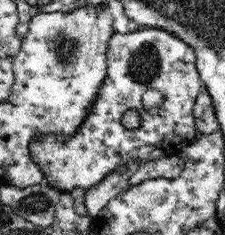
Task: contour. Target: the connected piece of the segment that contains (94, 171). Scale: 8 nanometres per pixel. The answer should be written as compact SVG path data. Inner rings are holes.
M133 27L129 33L116 33L116 38L112 38L112 66L108 66L107 78L103 82L102 90L96 100L96 114L88 118L88 122L83 122L76 134L72 134L71 140L61 140L54 134L40 134L31 143L32 155L44 169L52 188L62 189L62 194L71 193L75 188L88 189L98 186L104 181L108 174L124 170L131 162L142 164L142 162L152 161L163 156L172 154L183 154L187 147L197 138L198 126L195 126L195 102L196 97L203 87L198 67L195 65L195 50L188 42L180 38L172 31L162 30L159 27ZM156 88L164 96L164 104L159 113L154 115L144 112L141 96L147 90ZM129 107L135 107L142 112L142 128L127 129L122 125L121 115Z

